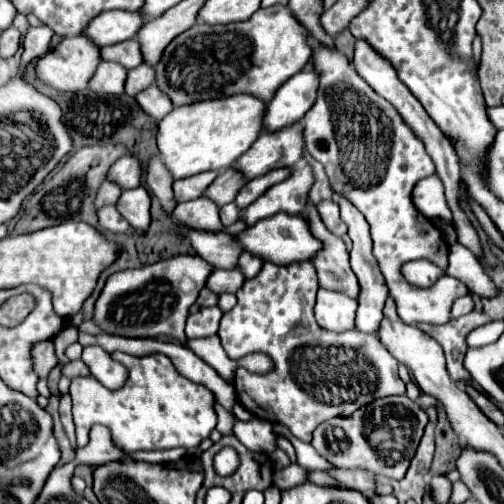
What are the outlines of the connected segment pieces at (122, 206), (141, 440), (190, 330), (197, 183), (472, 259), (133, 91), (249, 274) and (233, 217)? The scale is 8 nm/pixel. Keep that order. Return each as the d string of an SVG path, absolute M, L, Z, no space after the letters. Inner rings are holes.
M145 187L123 191L123 195L117 201L117 211L129 221L133 229L145 231L149 227L151 221L149 209L151 209L151 197Z
M121 351L111 353L117 361L121 361L129 369L129 379L119 391L109 391L103 387L97 379L93 377L75 377L69 389L69 395L73 399L73 421L75 421L75 431L77 431L77 447L87 445L89 441L89 429L93 425L105 425L111 429L113 441L123 449L123 451L155 451L155 449L171 449L171 447L197 447L217 425L217 415L215 415L215 395L199 383L189 381L187 377L179 375L177 369L173 367L171 359L161 353L145 355L145 357L133 357Z
M201 307L201 311L187 317L187 325L185 325L187 339L215 335L219 329L221 317L223 317L223 311L219 307Z
M205 171L205 173L199 173L199 175L191 175L187 179L179 179L173 183L173 191L175 191L175 199L177 201L191 201L191 199L197 199L201 197L207 187L215 181L219 173L217 171Z
M461 243L451 245L447 273L451 277L457 277L459 281L463 281L471 293L475 293L483 299L493 299L499 293L495 283L485 273L483 265L479 263L479 259L471 251L467 251L467 247L463 247Z
M143 63L135 69L129 71L127 75L127 83L125 83L125 93L127 95L137 95L139 91L147 89L151 83L155 81L155 69L149 63Z
M243 251L239 257L239 269L245 273L247 279L253 279L263 267L263 261L257 255L251 255L249 251Z
M227 203L221 207L221 221L225 227L233 225L239 219L239 207L235 203Z

